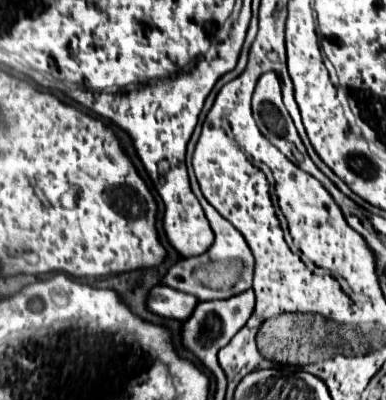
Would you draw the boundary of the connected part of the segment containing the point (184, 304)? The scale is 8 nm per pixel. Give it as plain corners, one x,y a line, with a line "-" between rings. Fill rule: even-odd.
155,285
147,295
147,309
165,319
185,321
197,305
189,293
179,293
167,285

